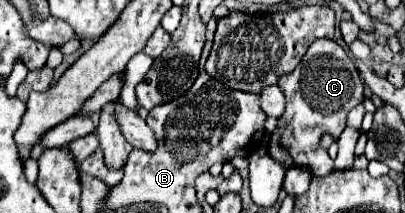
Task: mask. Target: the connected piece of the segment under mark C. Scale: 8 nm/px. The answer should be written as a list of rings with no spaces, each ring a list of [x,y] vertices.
[[[317,40],[303,56],[299,70],[277,80],[285,92],[285,112],[269,138],[267,154],[283,168],[307,168],[311,176],[325,176],[333,170],[333,160],[319,144],[323,134],[341,134],[351,108],[363,102],[363,80],[355,62],[335,40]]]

